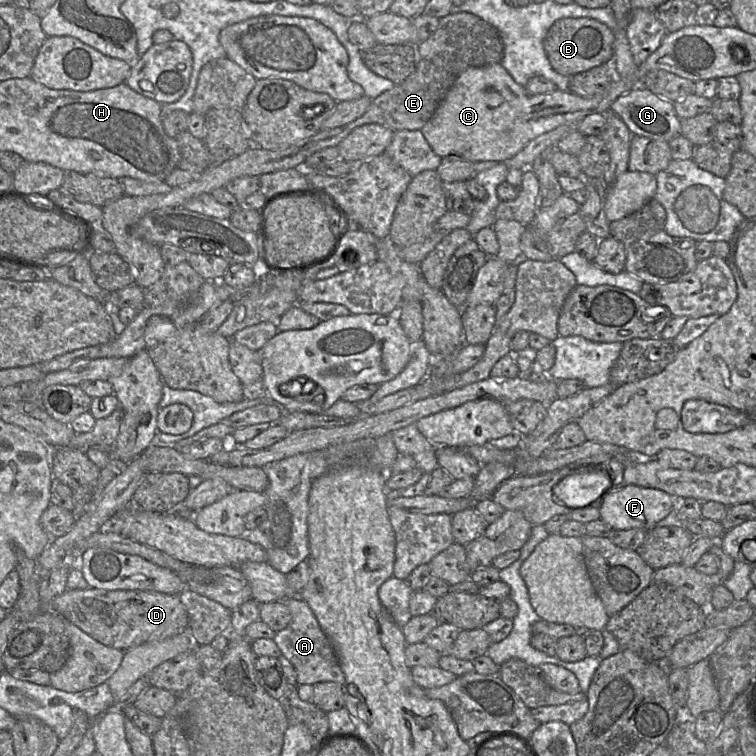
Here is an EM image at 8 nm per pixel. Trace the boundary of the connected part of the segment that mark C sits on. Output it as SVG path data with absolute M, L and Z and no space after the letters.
M501 63L470 67L458 76L420 131L432 150L442 158L455 155L473 163L504 162L544 133L562 125L578 123L587 115L610 110L618 97L633 88L631 80L619 79L604 93L592 97L582 97L558 88L549 93L530 95Z

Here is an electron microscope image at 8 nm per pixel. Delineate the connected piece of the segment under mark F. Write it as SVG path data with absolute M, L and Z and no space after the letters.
M637 485L626 487L605 494L600 510L600 519L614 530L642 528L649 530L674 511L678 500L672 495L654 488L645 488Z

